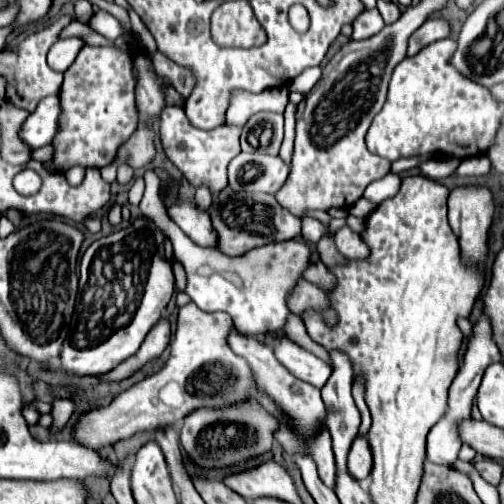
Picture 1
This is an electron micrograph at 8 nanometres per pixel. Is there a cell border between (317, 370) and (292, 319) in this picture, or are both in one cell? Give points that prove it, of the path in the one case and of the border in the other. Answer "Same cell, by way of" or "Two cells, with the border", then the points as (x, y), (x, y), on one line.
Two cells, with the border (282, 330), (291, 339), (296, 340), (301, 347), (314, 353), (319, 359), (322, 359), (331, 366)

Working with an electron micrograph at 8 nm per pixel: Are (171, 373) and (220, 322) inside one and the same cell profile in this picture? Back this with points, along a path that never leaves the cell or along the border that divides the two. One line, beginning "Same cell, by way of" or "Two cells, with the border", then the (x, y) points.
Same cell, by way of (194, 345)

